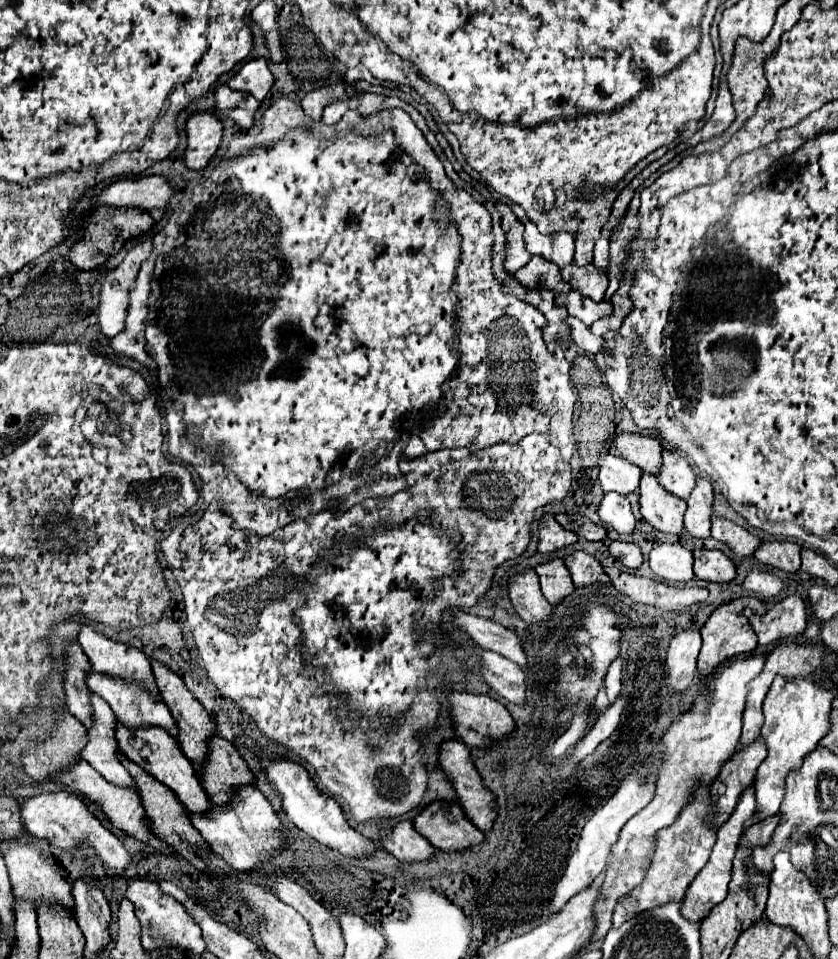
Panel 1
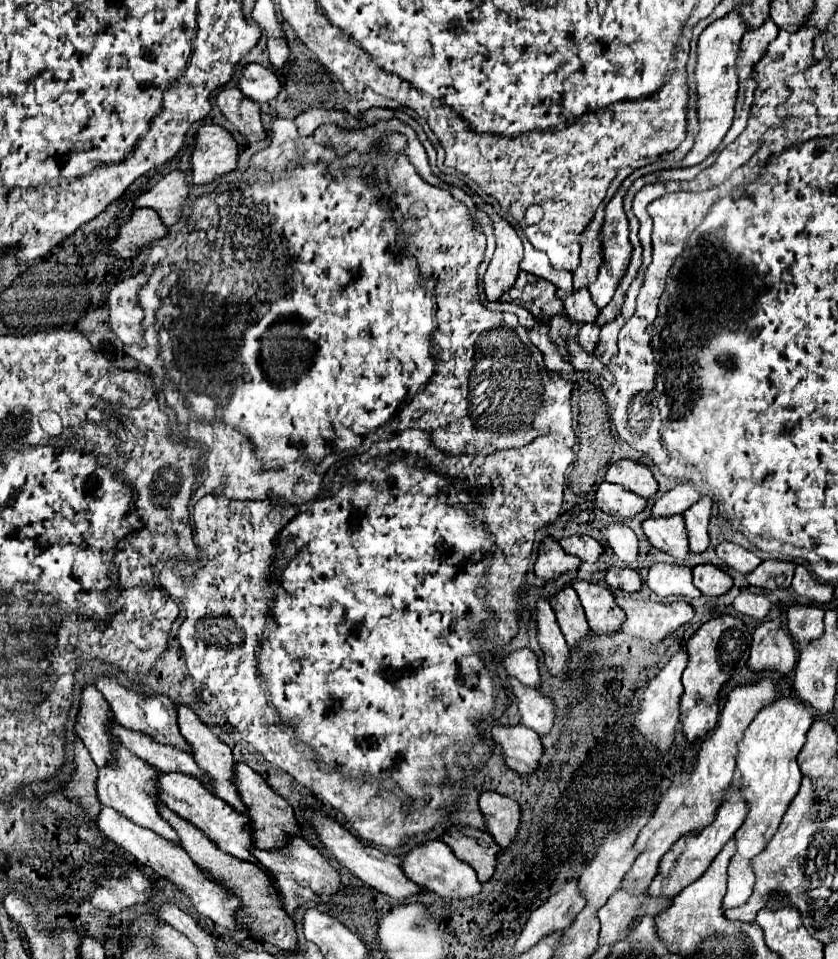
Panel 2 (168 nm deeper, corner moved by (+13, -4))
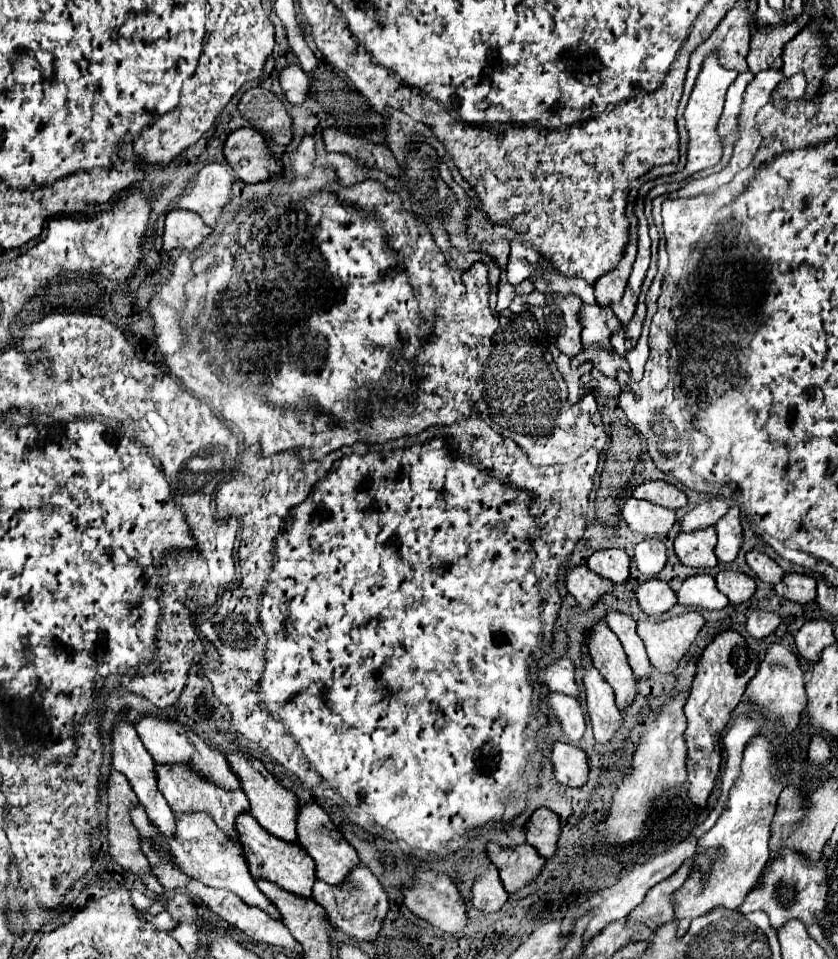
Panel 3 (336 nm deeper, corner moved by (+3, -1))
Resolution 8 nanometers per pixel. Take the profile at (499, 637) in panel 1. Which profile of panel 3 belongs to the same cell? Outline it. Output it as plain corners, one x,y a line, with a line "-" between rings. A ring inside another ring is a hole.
560,659
544,671
544,683
550,691
558,691
570,697
578,697
580,689
576,685
576,665
572,659

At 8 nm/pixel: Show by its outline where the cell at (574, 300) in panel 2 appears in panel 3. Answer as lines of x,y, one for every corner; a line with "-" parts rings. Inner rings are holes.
584,305
584,309
580,311
580,321
584,325
582,329
584,347
600,345
604,349
612,349
610,335
622,329
622,323
616,319
610,307
604,309
598,305

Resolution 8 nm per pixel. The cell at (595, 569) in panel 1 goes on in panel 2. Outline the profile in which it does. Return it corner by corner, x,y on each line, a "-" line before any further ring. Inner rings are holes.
572,580
572,588
576,590
588,624
598,634
610,634
620,630
622,610
612,598
612,592
602,584
590,584
584,580

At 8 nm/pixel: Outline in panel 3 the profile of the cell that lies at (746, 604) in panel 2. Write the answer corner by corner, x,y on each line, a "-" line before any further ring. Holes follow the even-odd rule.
754,611
746,621
746,631
752,639
764,641
768,635
772,635
778,625
782,623
782,617
772,611

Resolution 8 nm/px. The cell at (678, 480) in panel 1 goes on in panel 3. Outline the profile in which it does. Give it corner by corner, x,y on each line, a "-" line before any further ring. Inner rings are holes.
714,497
710,501
702,501
696,507
688,507
682,519
682,531
700,531
706,527
714,527
728,513
728,505
724,499

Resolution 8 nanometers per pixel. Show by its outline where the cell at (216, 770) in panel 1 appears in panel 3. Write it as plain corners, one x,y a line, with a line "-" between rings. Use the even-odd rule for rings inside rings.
316,803
312,805
300,805
300,819
298,819
298,845
312,855
316,861
316,875
320,881
328,885
340,885
346,881
350,871
360,865
360,857
356,855
356,849
344,839
342,831
334,825
330,815
318,807

